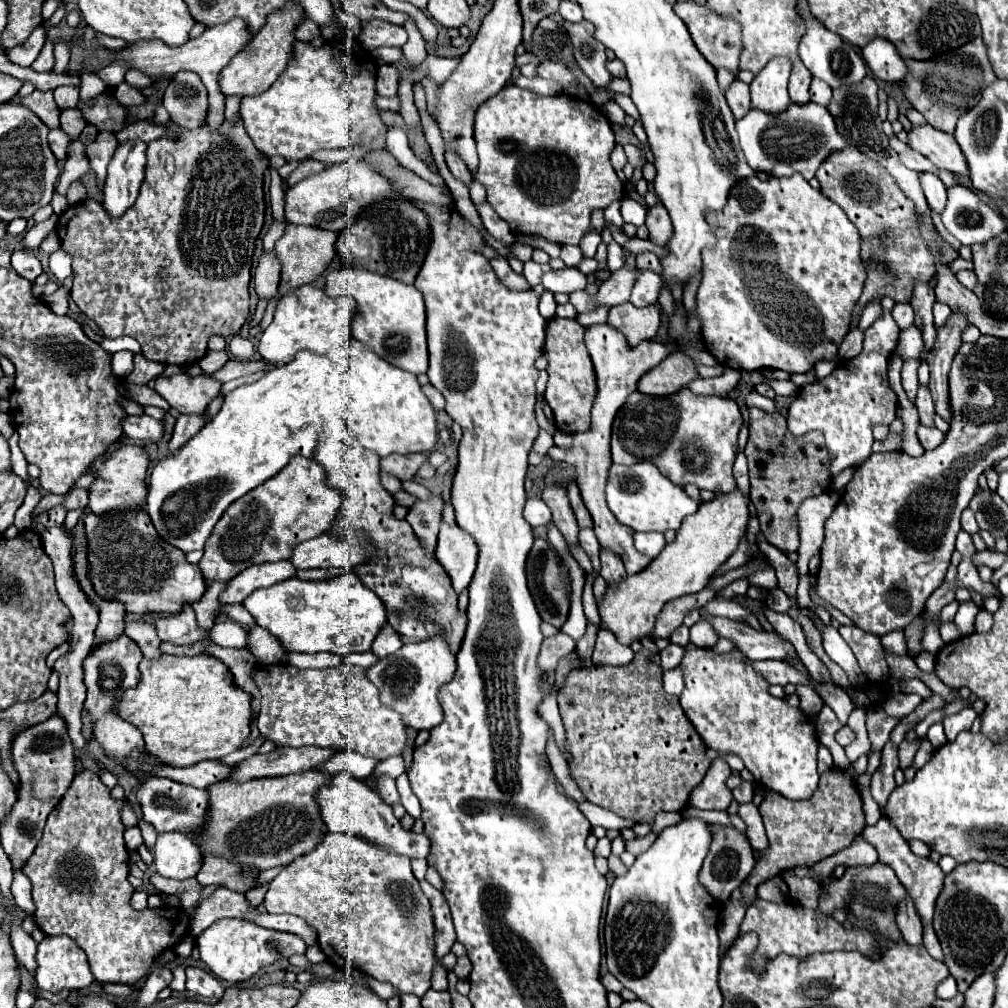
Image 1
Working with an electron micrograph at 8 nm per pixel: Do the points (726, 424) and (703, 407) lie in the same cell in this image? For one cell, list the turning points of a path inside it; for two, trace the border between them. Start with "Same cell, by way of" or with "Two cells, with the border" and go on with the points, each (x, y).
Same cell, by way of (725, 426)

